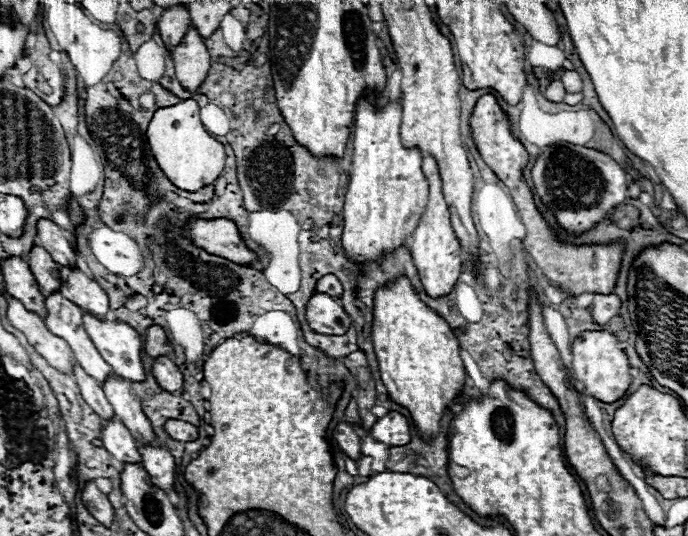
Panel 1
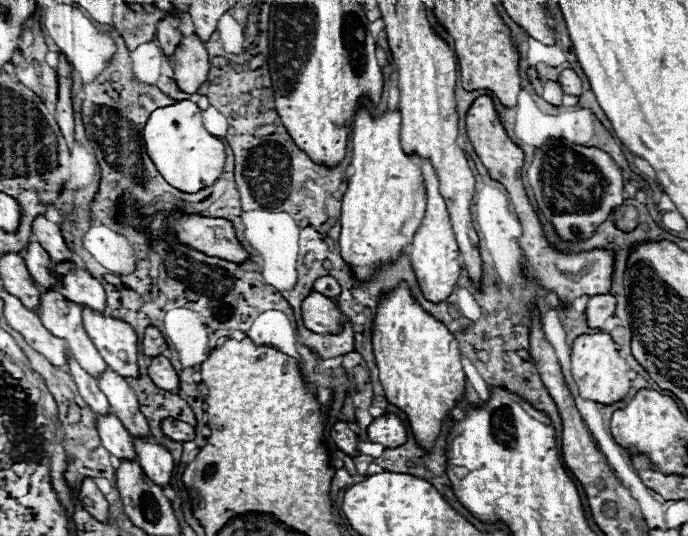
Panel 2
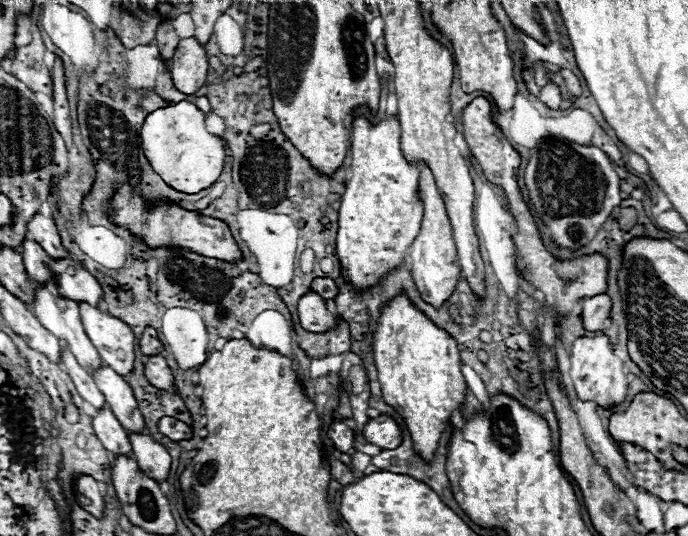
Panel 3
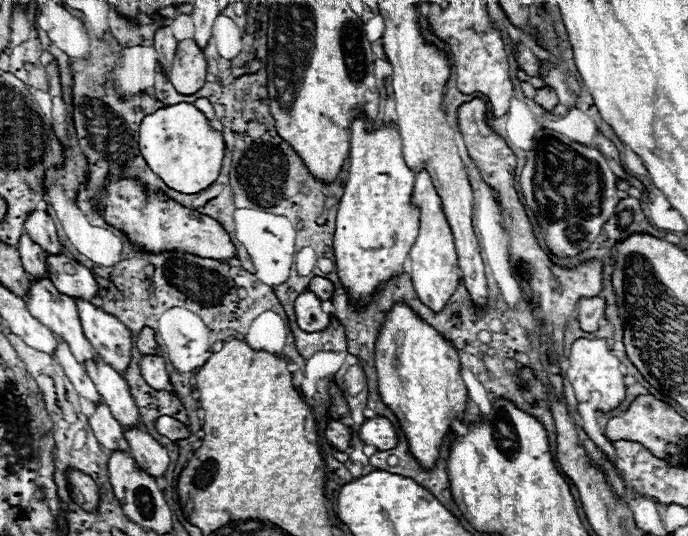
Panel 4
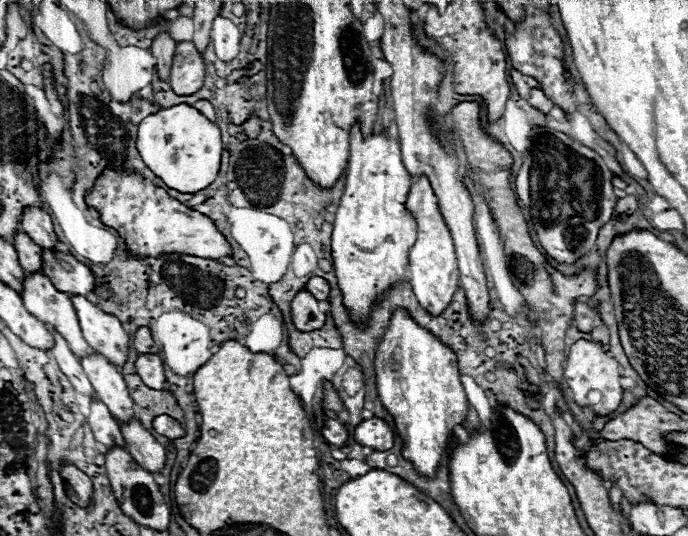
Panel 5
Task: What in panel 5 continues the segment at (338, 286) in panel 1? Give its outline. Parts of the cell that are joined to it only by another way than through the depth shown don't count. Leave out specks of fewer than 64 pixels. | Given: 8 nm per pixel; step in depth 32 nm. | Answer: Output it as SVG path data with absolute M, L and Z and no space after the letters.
M312 276L306 284L306 290L310 294L314 294L316 300L328 300L328 296L330 296L330 284L328 284L328 280L324 280L320 276Z

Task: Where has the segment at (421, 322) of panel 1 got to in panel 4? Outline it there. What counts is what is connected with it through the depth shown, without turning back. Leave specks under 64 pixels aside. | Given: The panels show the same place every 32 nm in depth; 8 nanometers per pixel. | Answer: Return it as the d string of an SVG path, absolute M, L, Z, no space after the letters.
M398 302L382 322L374 344L374 360L382 402L396 414L400 430L410 440L412 454L420 458L420 464L434 466L452 418L462 418L466 408L466 386L460 374L458 350L408 304Z

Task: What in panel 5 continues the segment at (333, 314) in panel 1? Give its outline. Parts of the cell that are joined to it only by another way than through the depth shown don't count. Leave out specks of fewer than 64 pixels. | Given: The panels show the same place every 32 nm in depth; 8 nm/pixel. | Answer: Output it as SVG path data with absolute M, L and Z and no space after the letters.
M306 290L296 294L296 298L292 300L292 318L294 326L302 332L312 332L326 324L326 314L320 312L318 300Z

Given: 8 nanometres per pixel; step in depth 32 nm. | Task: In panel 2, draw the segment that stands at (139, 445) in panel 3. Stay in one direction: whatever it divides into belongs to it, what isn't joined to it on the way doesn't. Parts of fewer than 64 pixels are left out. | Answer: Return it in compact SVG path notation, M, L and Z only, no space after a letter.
M134 438L138 462L142 470L148 474L148 478L158 486L168 486L172 480L172 454L146 438Z

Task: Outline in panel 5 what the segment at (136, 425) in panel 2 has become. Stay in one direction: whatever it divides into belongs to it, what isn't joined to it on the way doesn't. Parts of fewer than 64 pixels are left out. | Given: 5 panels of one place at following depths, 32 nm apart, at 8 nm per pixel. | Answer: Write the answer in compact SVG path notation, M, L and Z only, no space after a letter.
M96 352L88 358L82 358L82 368L88 374L98 398L108 406L108 410L112 410L112 416L118 422L136 420L134 400L130 398L128 384L116 366Z

